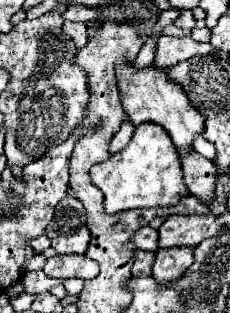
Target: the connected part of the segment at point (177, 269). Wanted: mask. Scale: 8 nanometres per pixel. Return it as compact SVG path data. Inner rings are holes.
M170 247L170 249L158 249L156 261L152 267L152 277L158 283L168 283L178 277L182 277L184 269L194 261L194 247Z

